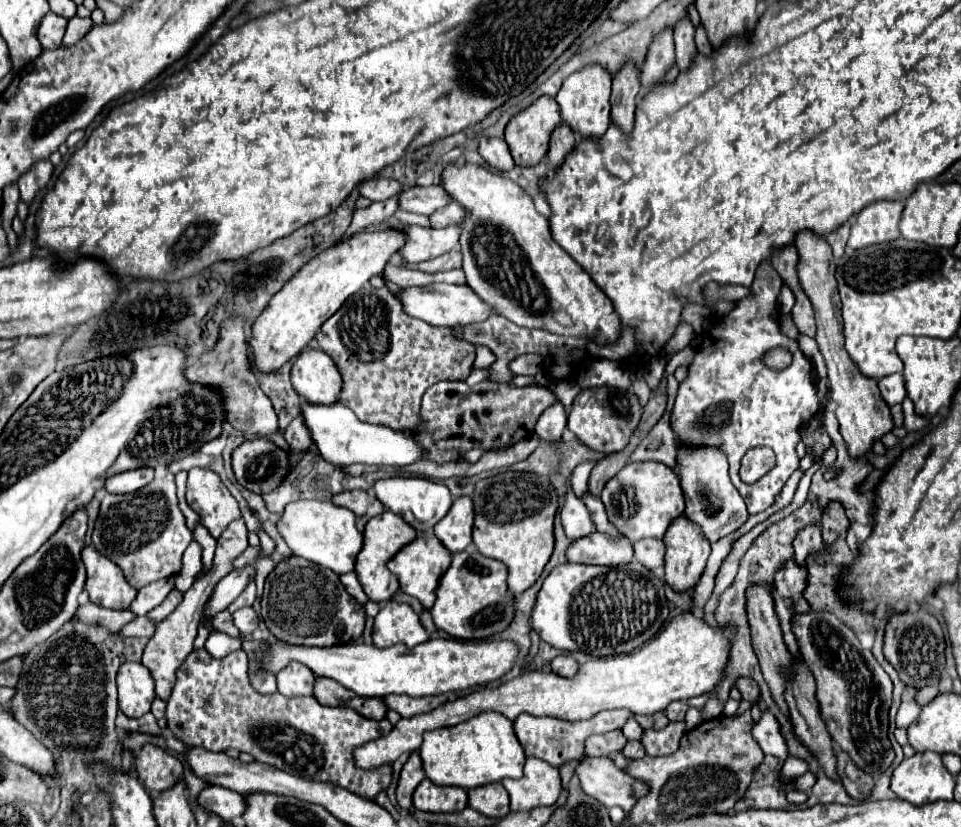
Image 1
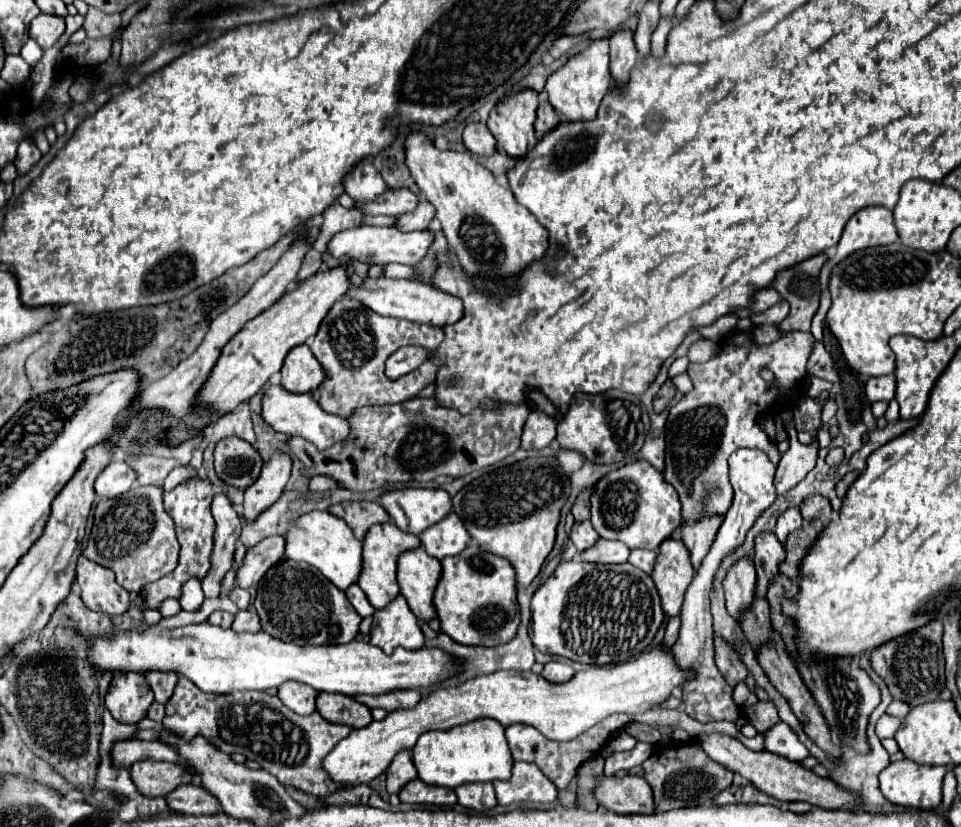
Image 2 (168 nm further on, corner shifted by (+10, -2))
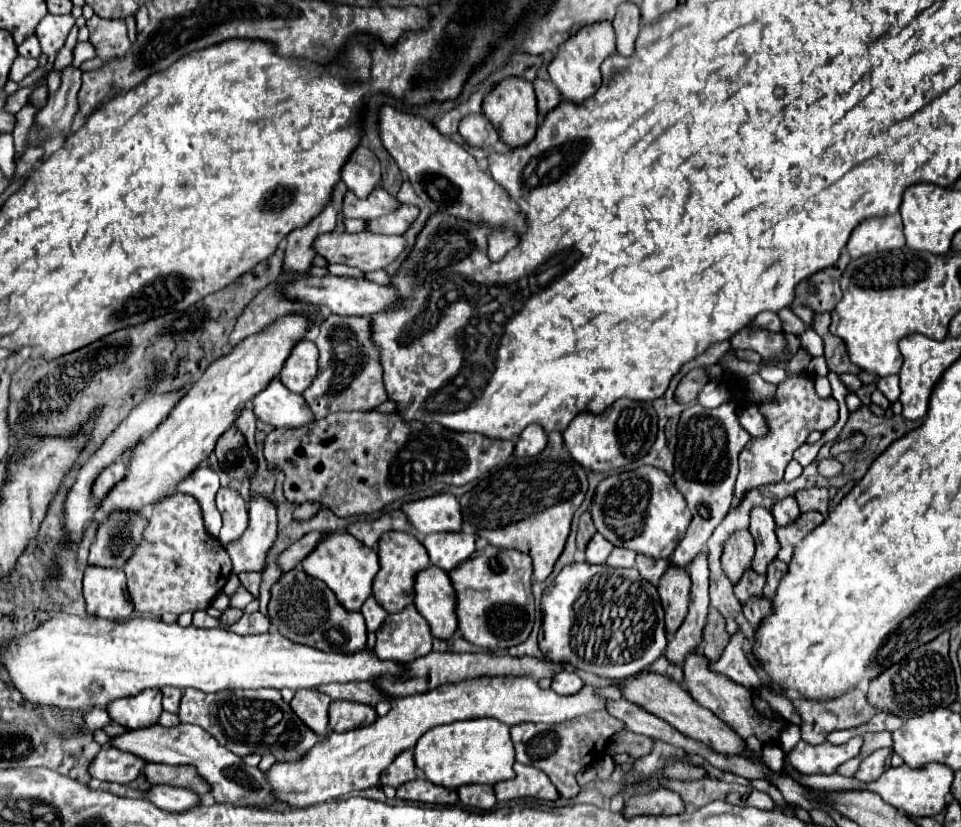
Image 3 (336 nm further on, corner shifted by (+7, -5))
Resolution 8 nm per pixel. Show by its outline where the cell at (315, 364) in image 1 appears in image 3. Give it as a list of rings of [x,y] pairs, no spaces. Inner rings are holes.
[[[300,339],[290,357],[286,359],[282,371],[280,371],[280,381],[292,389],[294,393],[302,393],[304,389],[310,387],[318,373],[318,349],[310,339]]]

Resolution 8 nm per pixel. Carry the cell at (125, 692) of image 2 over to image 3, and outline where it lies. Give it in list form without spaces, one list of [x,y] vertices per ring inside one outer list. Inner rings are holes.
[[[144,689],[140,695],[122,697],[108,703],[106,709],[112,721],[126,729],[152,727],[162,715],[162,693],[158,689]]]

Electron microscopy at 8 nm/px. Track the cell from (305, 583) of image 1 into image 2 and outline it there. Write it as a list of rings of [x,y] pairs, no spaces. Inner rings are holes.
[[[281,560],[265,572],[265,578],[261,578],[257,588],[255,608],[261,618],[261,630],[297,646],[351,642],[359,632],[361,622],[361,616],[333,582],[329,582],[317,568],[293,560]]]

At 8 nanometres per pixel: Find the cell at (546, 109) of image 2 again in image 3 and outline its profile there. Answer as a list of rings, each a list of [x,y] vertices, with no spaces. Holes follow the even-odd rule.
[[[534,79],[534,91],[536,91],[536,101],[538,101],[538,113],[544,117],[548,111],[552,111],[560,101],[560,91],[556,89],[556,85],[552,85],[552,81],[544,81],[544,79]]]

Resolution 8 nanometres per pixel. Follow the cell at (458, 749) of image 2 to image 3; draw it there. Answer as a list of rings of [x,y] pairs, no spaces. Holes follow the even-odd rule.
[[[468,719],[428,729],[414,747],[416,769],[424,779],[458,789],[470,783],[498,783],[514,777],[514,747],[510,727],[496,719]]]

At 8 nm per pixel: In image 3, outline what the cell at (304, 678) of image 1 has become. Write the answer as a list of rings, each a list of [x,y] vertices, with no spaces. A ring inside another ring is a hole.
[[[300,689],[296,691],[294,699],[290,701],[292,711],[320,737],[328,735],[328,705],[330,697],[316,691],[316,689]]]

